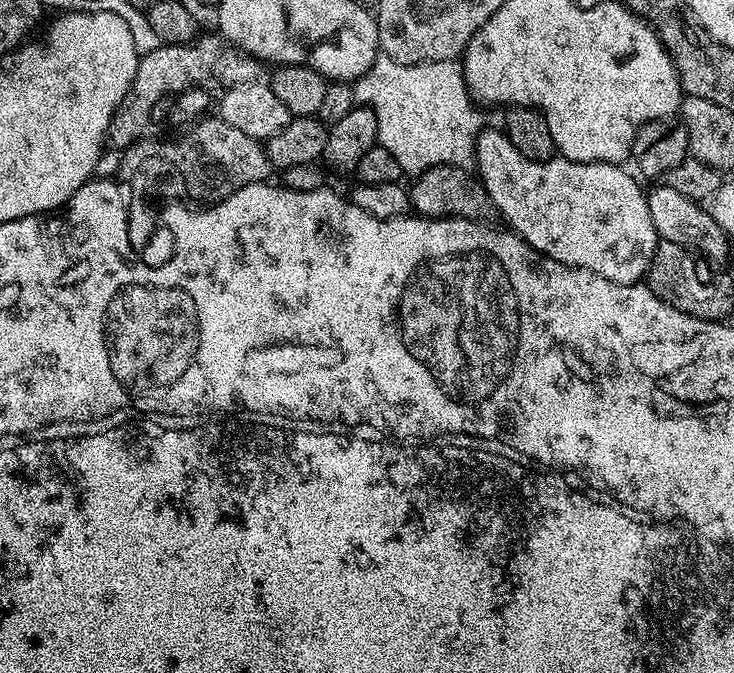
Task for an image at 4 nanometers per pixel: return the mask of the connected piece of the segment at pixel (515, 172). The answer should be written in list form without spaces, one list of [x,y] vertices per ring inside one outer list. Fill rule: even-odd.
[[[481,131],[476,137],[474,168],[493,209],[498,216],[500,212],[511,231],[544,256],[571,268],[585,268],[594,274],[602,274],[602,278],[610,278],[610,282],[639,284],[647,277],[648,267],[656,256],[658,237],[654,222],[650,222],[645,189],[640,189],[641,181],[631,171],[623,172],[625,169],[619,164],[579,164],[563,158],[531,160],[514,150],[503,131],[488,131]]]

